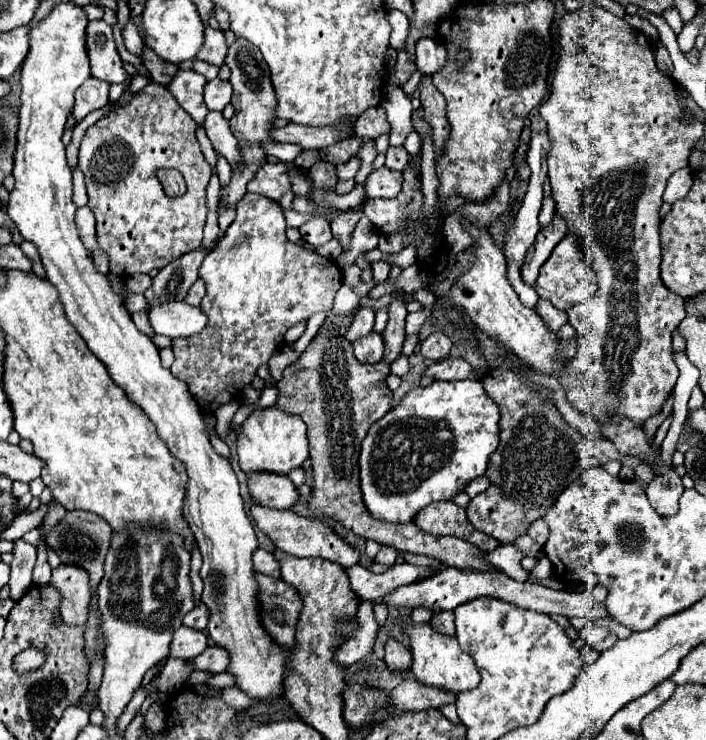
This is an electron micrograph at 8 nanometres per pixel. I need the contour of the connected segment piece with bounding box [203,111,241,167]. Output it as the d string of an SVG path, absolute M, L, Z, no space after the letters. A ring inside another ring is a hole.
M209 111L203 127L205 127L207 137L211 139L215 151L221 153L231 163L231 167L235 167L241 161L241 153L237 147L237 139L233 137L233 133L229 129L229 121L223 117L223 113L221 111Z

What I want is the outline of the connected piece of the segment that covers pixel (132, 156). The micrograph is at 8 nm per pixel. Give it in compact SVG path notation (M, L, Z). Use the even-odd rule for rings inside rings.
M151 83L137 91L129 103L113 109L87 129L79 147L79 167L85 175L89 195L87 207L97 219L97 245L107 253L111 273L123 275L123 279L135 273L149 273L153 267L161 269L201 245L207 215L205 187L211 177L211 165L199 149L195 127L191 115L179 107L173 95L163 85ZM159 169L181 171L187 183L187 193L181 197L167 197L157 179Z

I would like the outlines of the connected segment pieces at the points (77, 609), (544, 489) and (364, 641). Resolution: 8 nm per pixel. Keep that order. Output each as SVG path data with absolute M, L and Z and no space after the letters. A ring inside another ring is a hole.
M61 563L59 567L53 569L51 583L59 593L63 595L61 603L61 617L65 623L79 625L87 621L89 615L89 575L77 565L65 565Z
M487 371L481 383L487 395L501 407L501 443L487 467L491 487L471 499L467 517L475 529L499 539L503 545L513 543L535 519L541 519L559 493L589 467L603 467L615 459L635 471L633 481L643 489L655 479L647 463L631 455L621 455L615 443L603 441L593 445L587 441L579 429L567 425L557 411L551 411L535 391L527 391L509 371Z
M361 601L357 615L359 615L359 619L363 619L363 631L359 631L359 635L355 635L355 639L349 639L347 643L343 643L343 647L339 647L333 655L335 663L339 663L341 667L349 667L349 665L361 661L373 649L373 643L377 637L379 625L375 621L371 601Z

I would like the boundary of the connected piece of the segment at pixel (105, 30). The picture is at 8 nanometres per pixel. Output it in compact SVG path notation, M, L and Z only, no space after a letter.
M105 21L87 25L87 51L91 59L91 75L107 83L123 83L127 73L113 41L113 29Z

